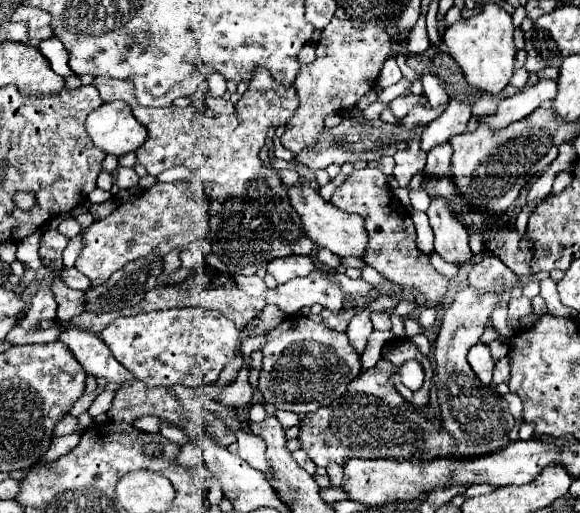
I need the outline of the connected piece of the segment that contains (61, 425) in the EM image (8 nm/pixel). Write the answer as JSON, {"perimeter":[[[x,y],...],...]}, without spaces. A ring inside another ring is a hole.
{"perimeter":[[[64,416],[64,418],[56,424],[52,436],[54,436],[54,438],[60,438],[60,436],[66,436],[66,434],[72,434],[72,432],[76,432],[76,418]]]}

